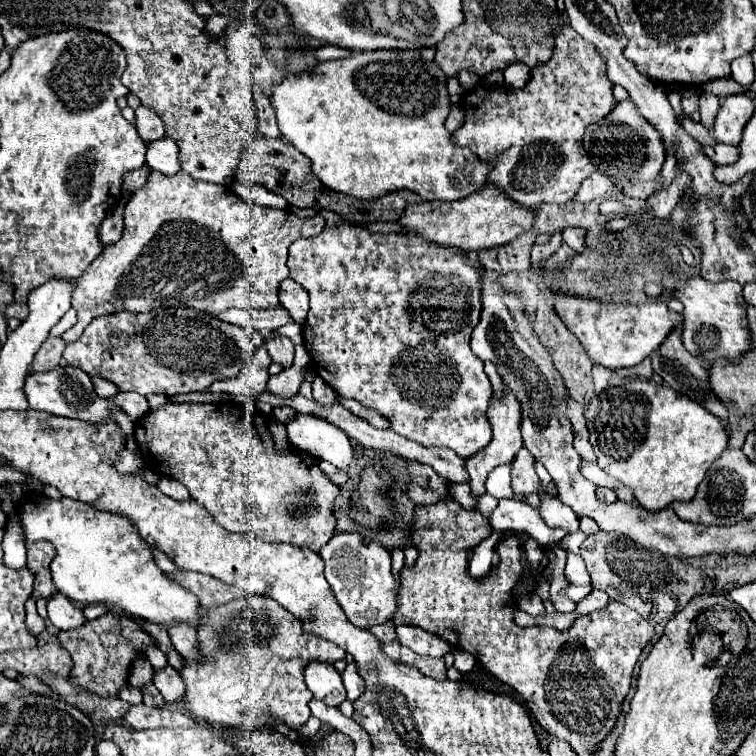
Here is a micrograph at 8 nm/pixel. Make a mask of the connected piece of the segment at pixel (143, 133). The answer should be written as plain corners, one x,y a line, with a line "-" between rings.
147,107
135,109
133,125
145,143
151,143
151,141
163,137
163,121
159,121
159,117
155,117
155,113
151,113
151,109
147,109

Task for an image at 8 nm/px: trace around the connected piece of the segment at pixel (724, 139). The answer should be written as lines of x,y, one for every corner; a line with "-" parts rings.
745,93
729,95
719,107
711,137
717,143
739,145
741,133
743,133
747,121
751,119
753,111
755,111
755,103
749,95
745,95

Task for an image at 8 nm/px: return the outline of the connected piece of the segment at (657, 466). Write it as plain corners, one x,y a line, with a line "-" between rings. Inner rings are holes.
635,379
593,395
585,409
589,441
597,465
633,489
647,511
661,511
677,501
691,501
715,457
727,449
727,429
699,403
649,379

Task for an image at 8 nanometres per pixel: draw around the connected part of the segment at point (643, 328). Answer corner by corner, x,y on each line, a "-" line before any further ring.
557,295
555,311
567,329
581,341
595,365
607,369
621,369
639,365
667,339
671,331
681,331
683,315
671,311
663,301
649,301
643,305
597,301
579,295

